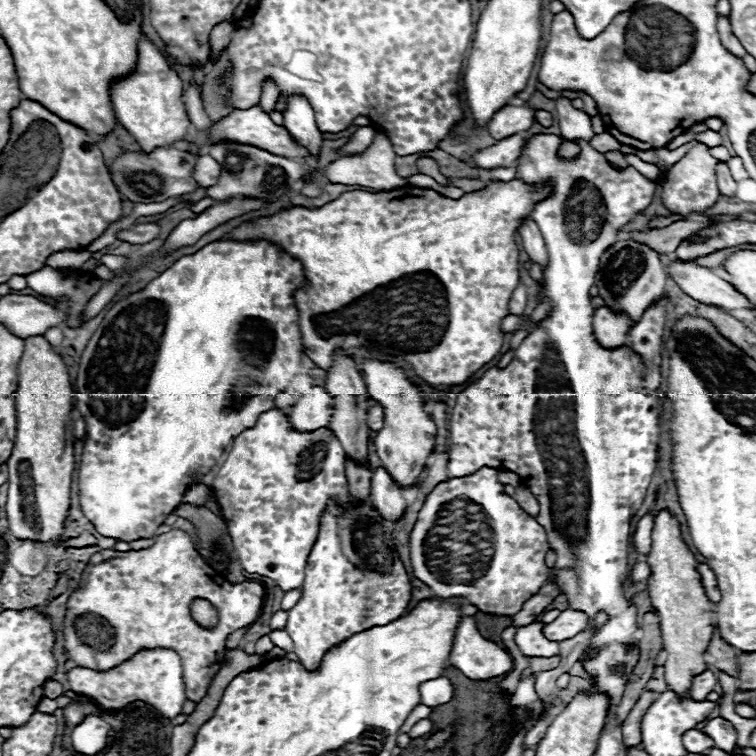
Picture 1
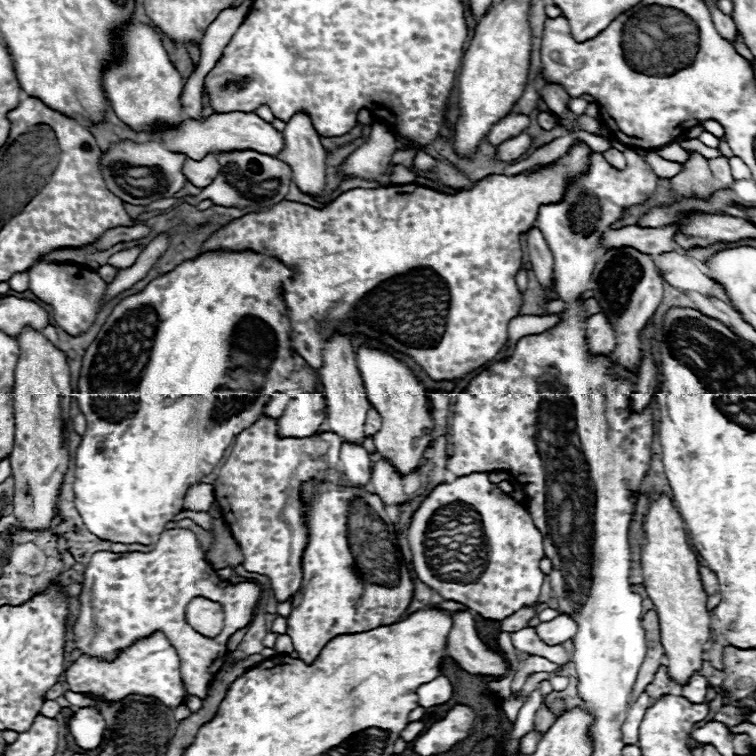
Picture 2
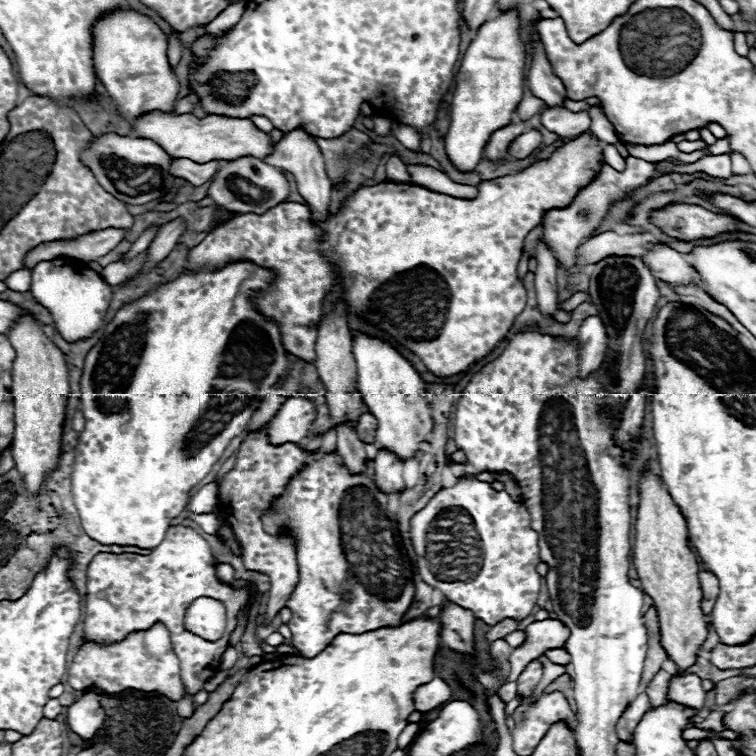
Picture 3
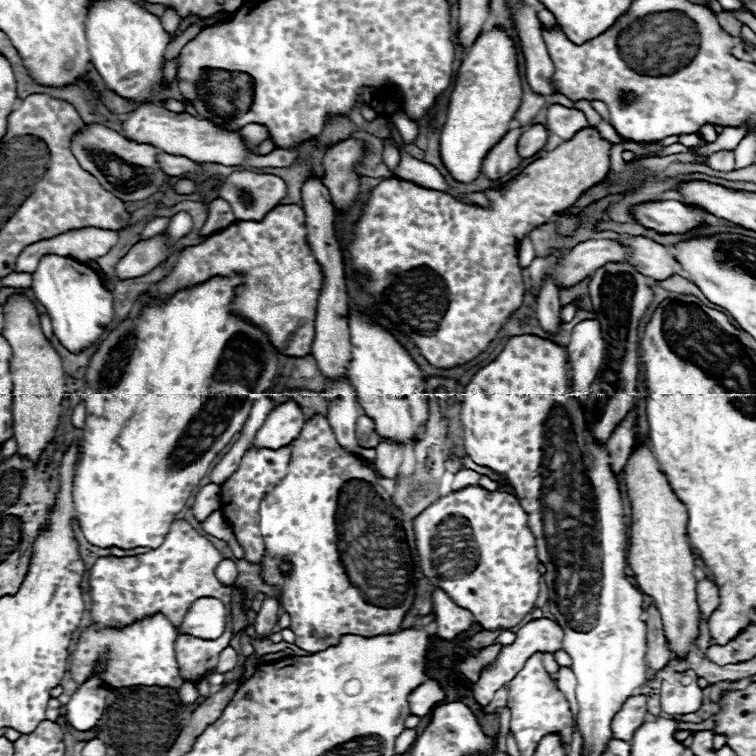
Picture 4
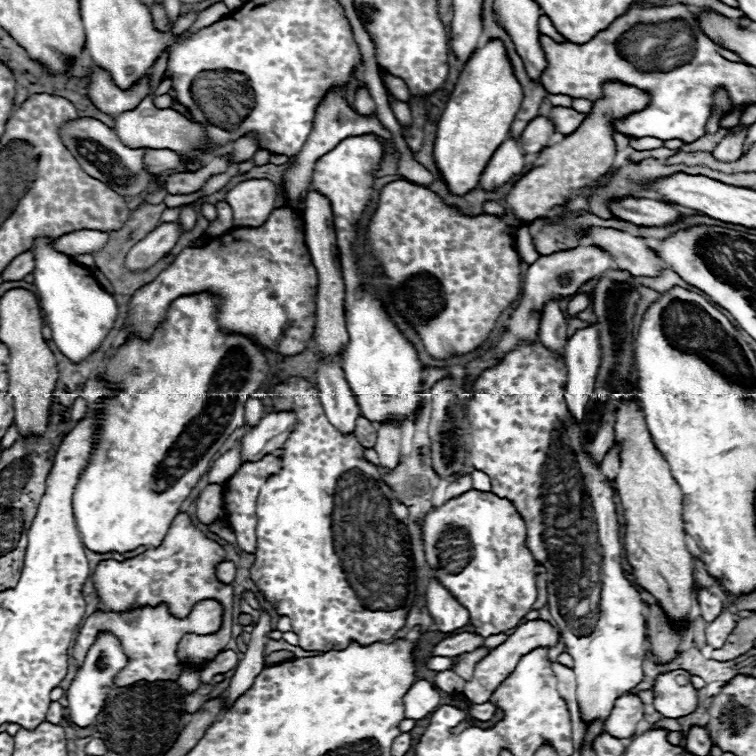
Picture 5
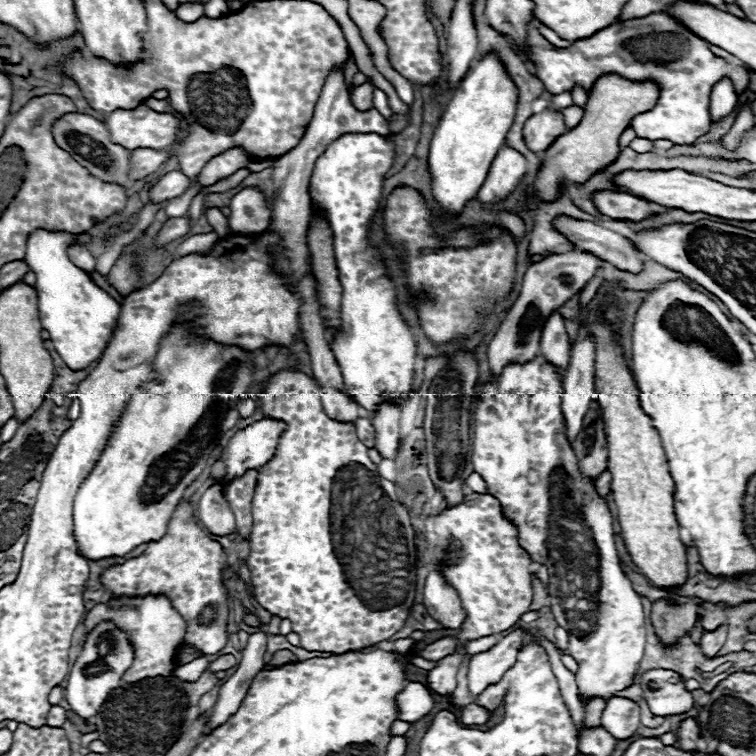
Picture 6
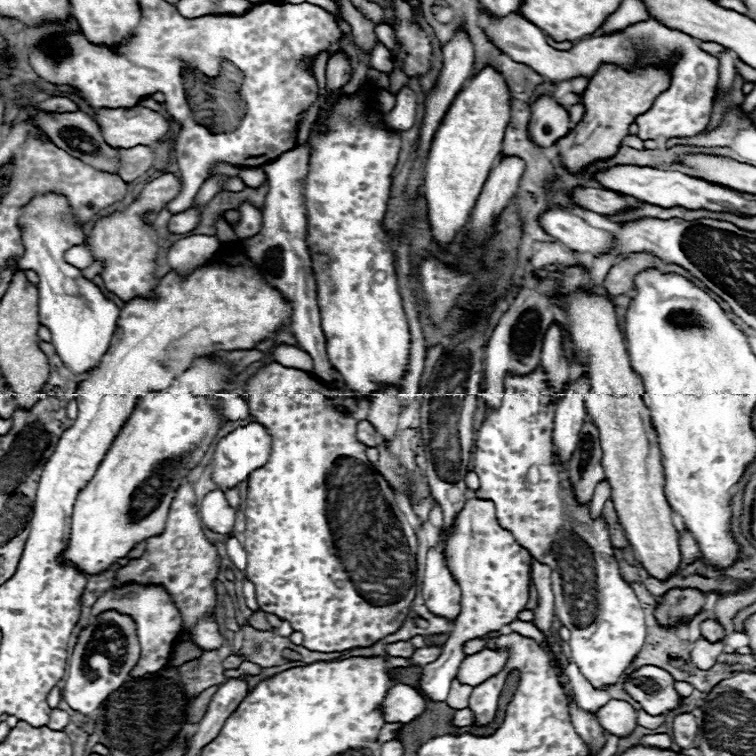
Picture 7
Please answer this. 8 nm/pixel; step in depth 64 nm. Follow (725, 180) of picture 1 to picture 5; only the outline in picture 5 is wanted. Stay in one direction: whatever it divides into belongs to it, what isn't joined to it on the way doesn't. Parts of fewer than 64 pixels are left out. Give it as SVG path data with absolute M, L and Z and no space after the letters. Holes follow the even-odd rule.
M742 130L736 138L722 138L722 142L712 152L714 158L720 162L736 162L742 154L742 142L746 138L746 132L748 130Z

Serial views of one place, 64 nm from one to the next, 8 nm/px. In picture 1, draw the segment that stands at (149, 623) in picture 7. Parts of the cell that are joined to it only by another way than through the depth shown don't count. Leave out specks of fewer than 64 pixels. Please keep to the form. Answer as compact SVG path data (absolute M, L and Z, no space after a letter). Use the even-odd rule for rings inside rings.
M196 600L192 604L192 616L198 624L204 624L208 628L216 626L216 608L212 608L208 602L204 600ZM142 650L138 652L132 660L126 664L120 664L108 672L94 672L88 668L72 668L68 672L68 684L70 690L92 698L102 710L124 710L132 702L146 702L160 716L174 720L186 702L184 694L184 676L182 676L182 666L180 658L174 650Z

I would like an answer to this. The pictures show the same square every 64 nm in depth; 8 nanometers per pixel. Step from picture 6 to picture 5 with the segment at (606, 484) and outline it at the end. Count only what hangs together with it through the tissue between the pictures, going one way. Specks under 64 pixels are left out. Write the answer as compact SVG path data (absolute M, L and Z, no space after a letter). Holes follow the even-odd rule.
M614 442L602 460L602 474L612 482L620 472L620 446Z

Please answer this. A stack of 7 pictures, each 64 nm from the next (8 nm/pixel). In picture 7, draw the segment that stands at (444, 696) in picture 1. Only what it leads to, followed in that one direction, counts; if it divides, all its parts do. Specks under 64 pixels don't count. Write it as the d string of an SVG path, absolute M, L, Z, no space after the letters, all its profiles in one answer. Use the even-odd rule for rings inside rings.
M396 684L384 700L384 718L386 722L412 722L426 710L426 696L408 684Z

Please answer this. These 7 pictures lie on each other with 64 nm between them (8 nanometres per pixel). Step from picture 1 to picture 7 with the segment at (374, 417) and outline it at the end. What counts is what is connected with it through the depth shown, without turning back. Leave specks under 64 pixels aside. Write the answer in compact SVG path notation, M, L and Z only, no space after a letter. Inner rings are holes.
M360 420L358 422L358 440L366 446L376 446L378 444L378 434L374 430L374 426L368 420Z

